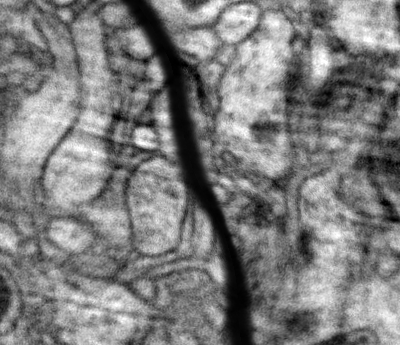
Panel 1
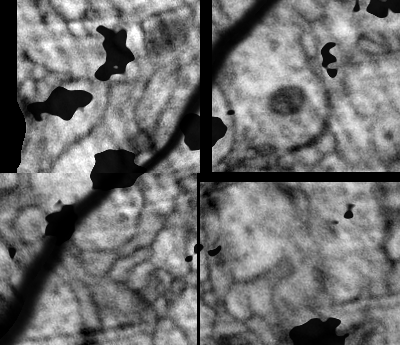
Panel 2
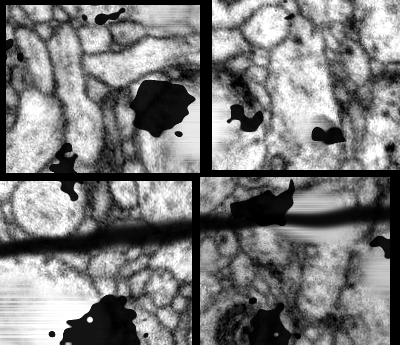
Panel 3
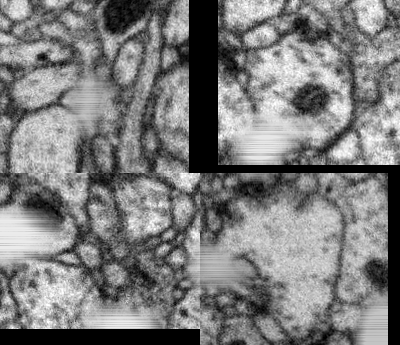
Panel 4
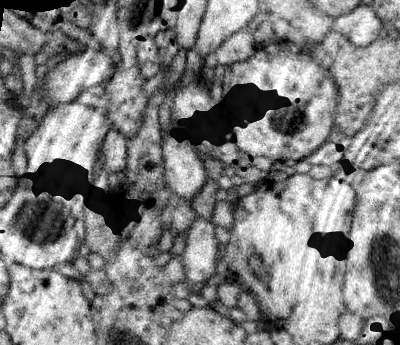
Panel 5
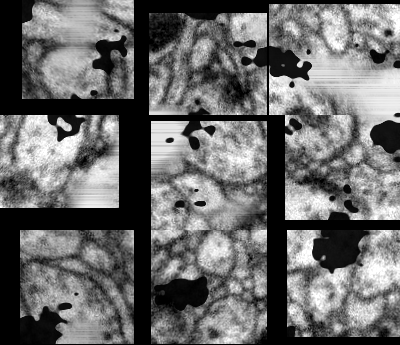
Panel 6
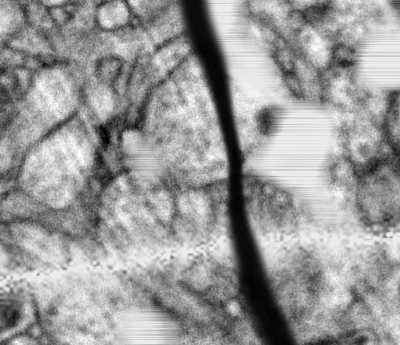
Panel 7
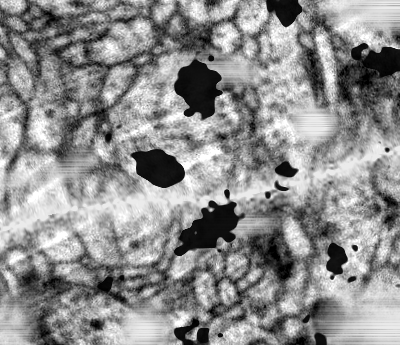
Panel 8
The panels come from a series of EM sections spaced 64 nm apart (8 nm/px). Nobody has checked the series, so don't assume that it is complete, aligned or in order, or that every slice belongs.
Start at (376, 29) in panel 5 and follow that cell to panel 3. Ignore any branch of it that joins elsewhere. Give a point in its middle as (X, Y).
(356, 61)

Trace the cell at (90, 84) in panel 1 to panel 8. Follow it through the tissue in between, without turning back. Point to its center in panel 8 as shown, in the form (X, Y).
(47, 129)

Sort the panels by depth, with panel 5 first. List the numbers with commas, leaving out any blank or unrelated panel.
5, 4, 6, 2, 7, 3, 1, 8

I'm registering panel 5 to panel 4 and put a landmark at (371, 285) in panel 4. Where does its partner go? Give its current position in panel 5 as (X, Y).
(376, 284)

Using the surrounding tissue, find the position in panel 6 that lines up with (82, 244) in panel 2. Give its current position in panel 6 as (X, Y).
(125, 256)

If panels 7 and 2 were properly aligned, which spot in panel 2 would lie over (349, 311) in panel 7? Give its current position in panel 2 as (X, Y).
(357, 303)

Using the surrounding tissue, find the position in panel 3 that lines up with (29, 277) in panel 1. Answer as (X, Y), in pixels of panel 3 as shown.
(6, 265)

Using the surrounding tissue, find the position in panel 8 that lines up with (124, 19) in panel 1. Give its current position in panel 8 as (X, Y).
(84, 31)

